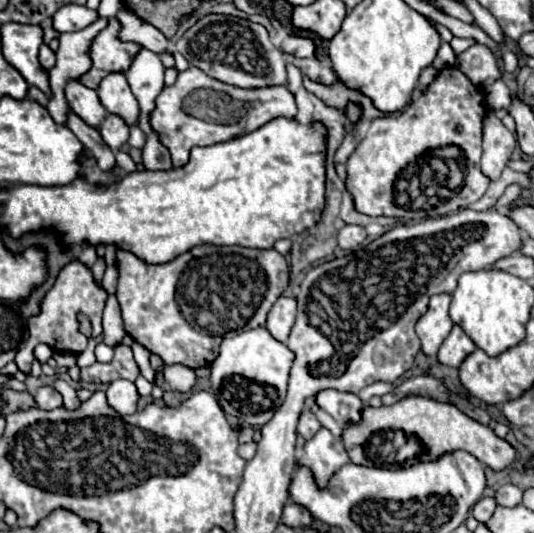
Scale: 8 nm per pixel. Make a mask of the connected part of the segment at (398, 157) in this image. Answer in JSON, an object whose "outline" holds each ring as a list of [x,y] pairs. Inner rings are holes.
{"outline":[[[446,67],[438,73],[434,83],[428,87],[428,93],[422,93],[408,109],[402,113],[384,115],[370,123],[364,139],[356,145],[354,155],[350,155],[346,163],[346,189],[352,195],[354,207],[358,213],[378,217],[404,217],[404,219],[426,219],[448,215],[450,211],[466,209],[470,203],[478,201],[490,181],[480,171],[480,155],[482,155],[482,119],[484,119],[484,95],[476,89],[470,79],[458,67]],[[456,145],[464,153],[466,173],[462,185],[456,189],[436,187],[436,195],[430,195],[426,203],[418,209],[406,209],[396,205],[396,179],[400,173],[426,151]]]}

